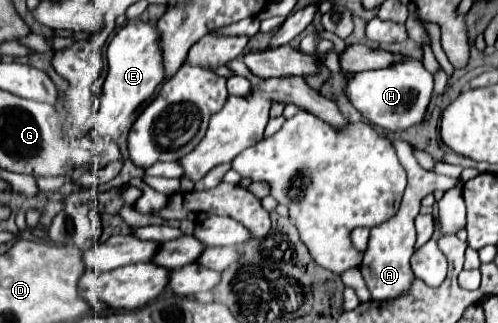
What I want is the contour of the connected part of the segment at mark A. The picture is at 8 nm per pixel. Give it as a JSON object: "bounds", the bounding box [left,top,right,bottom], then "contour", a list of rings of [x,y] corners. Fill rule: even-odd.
{"bounds":[361,139,461,301],"contour":[[[397,139],[397,141],[391,141],[395,151],[397,151],[397,157],[401,161],[401,165],[405,167],[407,171],[407,177],[409,177],[409,183],[407,183],[407,189],[405,189],[405,195],[403,195],[403,201],[401,201],[401,207],[399,211],[387,221],[387,223],[381,223],[377,227],[371,229],[371,237],[369,237],[369,245],[367,245],[367,251],[363,253],[363,261],[361,261],[361,275],[365,279],[365,285],[371,293],[371,297],[375,301],[385,301],[385,299],[397,299],[397,297],[403,297],[405,293],[409,293],[411,285],[413,285],[413,271],[411,271],[411,255],[415,253],[415,227],[413,227],[413,219],[415,215],[419,213],[419,207],[421,207],[421,199],[437,189],[441,191],[447,191],[451,187],[455,187],[461,179],[451,179],[451,177],[443,177],[443,175],[437,175],[437,173],[431,173],[431,171],[425,171],[413,157],[411,153],[411,145]]]}

